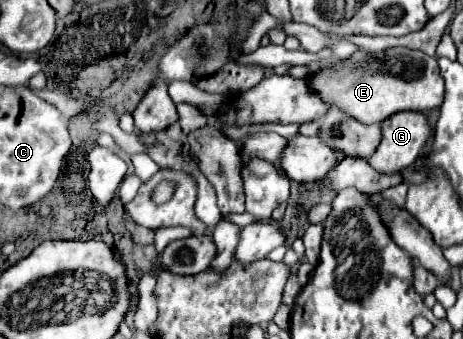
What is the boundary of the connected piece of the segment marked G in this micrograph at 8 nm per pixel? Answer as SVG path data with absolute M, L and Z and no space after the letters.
M401 111L381 123L381 143L367 163L379 173L399 173L413 165L431 129L423 113Z

